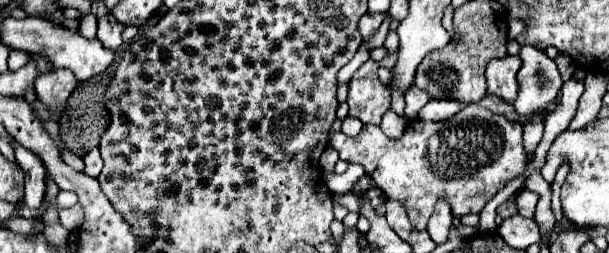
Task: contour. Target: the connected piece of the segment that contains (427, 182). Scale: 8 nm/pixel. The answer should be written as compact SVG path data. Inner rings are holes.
M465 106L459 114L443 122L411 120L405 134L399 140L387 138L379 126L365 124L357 138L349 138L343 132L333 132L329 146L339 152L341 160L357 162L365 166L365 172L375 180L389 200L399 200L407 208L407 216L415 230L425 230L433 206L441 194L447 196L453 214L479 214L483 206L501 190L507 182L519 178L527 168L527 156L523 150L523 126L509 122L503 116L495 116L479 106Z

